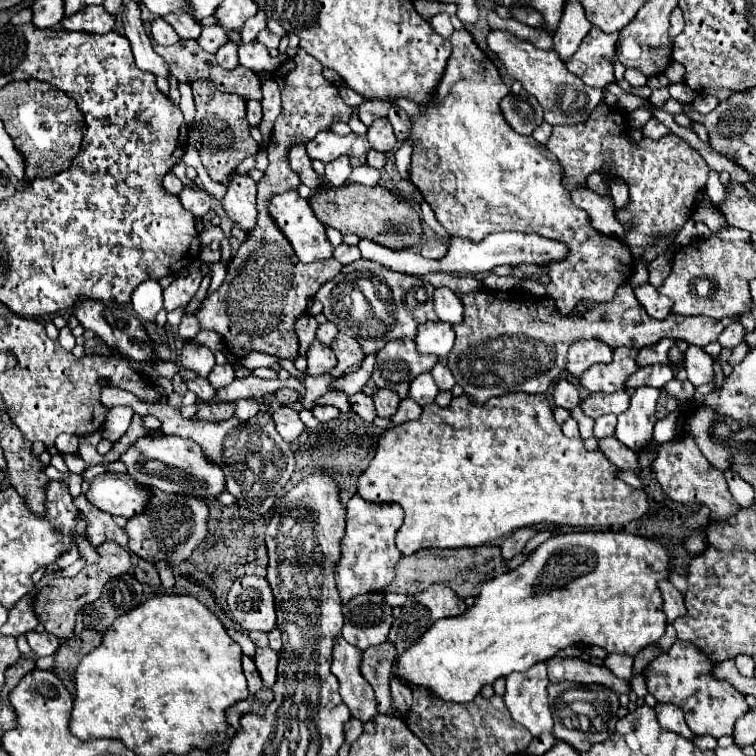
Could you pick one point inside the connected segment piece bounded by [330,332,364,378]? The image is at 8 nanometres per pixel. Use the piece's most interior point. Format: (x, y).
(347, 350)

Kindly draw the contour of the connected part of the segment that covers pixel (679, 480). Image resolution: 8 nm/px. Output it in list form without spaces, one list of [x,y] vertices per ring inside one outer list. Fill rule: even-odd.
[[[684,432],[676,436],[676,440],[670,442],[652,442],[656,446],[656,458],[652,460],[652,470],[656,472],[656,478],[662,486],[662,490],[674,500],[682,504],[702,504],[710,508],[710,520],[724,520],[728,516],[734,516],[740,510],[740,504],[734,502],[728,484],[724,480],[724,472],[716,470],[700,452],[698,444],[694,442],[690,432]]]

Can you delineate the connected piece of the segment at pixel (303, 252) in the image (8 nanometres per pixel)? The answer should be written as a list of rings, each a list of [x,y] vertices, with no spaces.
[[[296,190],[274,196],[270,202],[270,214],[276,220],[276,224],[280,226],[280,230],[286,234],[286,238],[290,240],[300,262],[306,262],[306,264],[308,262],[320,262],[320,260],[326,260],[332,256],[334,246],[330,244],[330,240],[326,236],[326,226],[316,220],[308,200],[304,200]]]

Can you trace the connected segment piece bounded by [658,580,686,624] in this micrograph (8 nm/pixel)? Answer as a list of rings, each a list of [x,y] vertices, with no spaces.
[[[660,582],[660,592],[662,592],[662,598],[664,598],[664,612],[668,616],[668,624],[672,624],[676,618],[682,618],[686,614],[686,608],[684,608],[684,596],[668,582]]]

